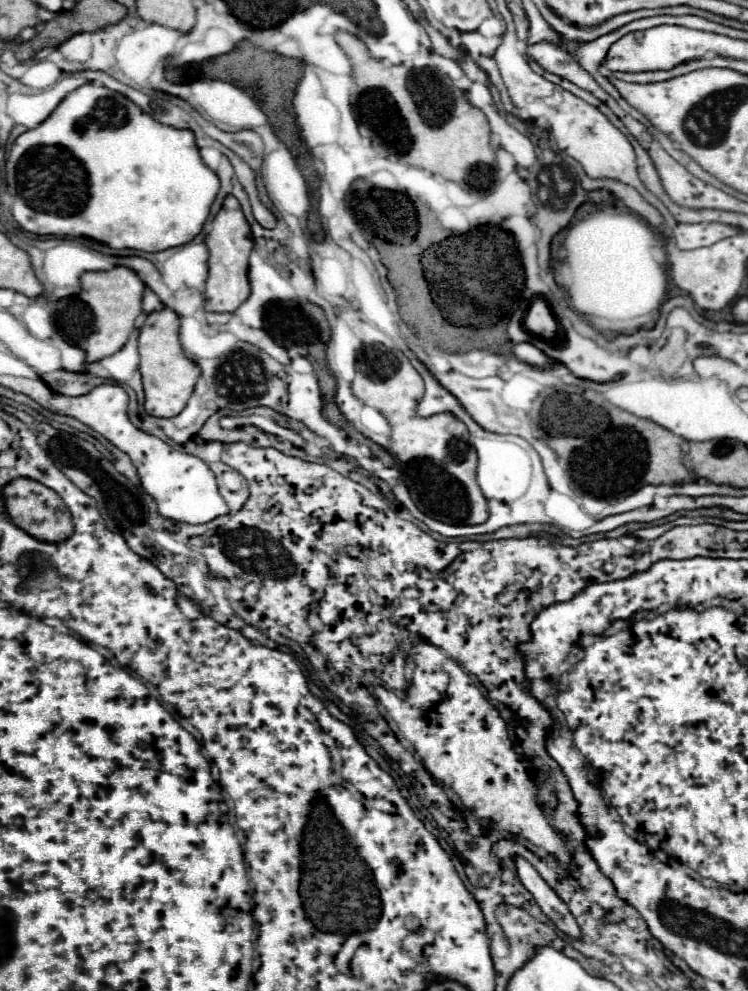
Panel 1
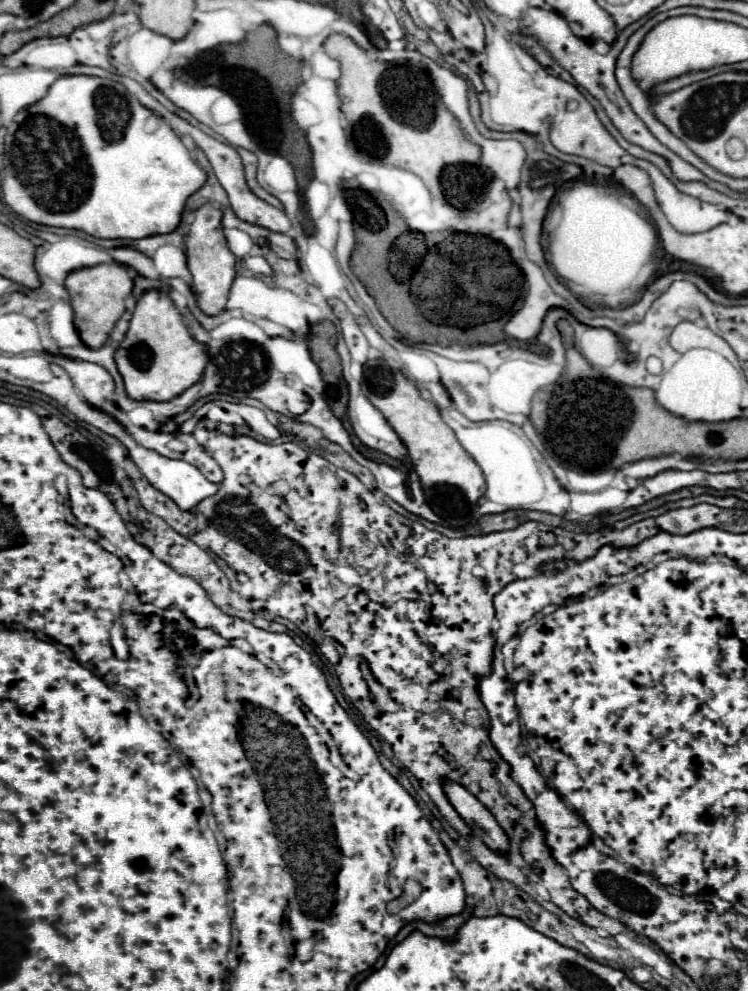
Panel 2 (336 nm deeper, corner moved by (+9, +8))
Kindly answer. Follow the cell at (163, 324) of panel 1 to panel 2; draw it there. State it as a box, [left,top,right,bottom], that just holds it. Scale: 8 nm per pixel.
[116,290,208,402]

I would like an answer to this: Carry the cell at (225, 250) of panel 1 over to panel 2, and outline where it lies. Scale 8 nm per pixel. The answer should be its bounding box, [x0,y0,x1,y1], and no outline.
[186,204,236,316]

